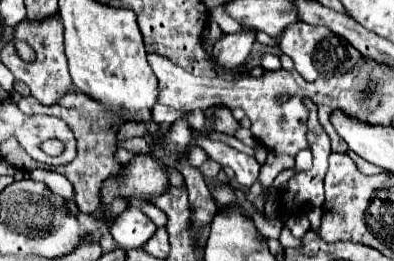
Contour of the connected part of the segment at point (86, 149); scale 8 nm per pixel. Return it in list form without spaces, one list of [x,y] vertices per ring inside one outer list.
[[[73,86],[69,89],[57,103],[53,105],[41,105],[35,97],[27,95],[21,97],[21,101],[17,103],[19,109],[27,115],[35,115],[35,113],[43,113],[43,115],[53,115],[63,119],[67,125],[71,125],[71,131],[77,139],[77,157],[63,167],[55,167],[57,171],[61,171],[61,175],[65,175],[73,187],[75,187],[75,201],[79,205],[79,209],[83,213],[105,213],[107,217],[117,215],[125,209],[125,201],[121,197],[117,197],[113,203],[105,205],[103,197],[101,197],[101,185],[103,181],[107,181],[109,177],[115,177],[115,173],[119,173],[121,163],[115,159],[115,149],[117,149],[117,129],[123,121],[119,121],[119,117],[111,117],[111,113],[107,113],[105,109],[101,109],[101,103],[87,97],[77,87]]]

